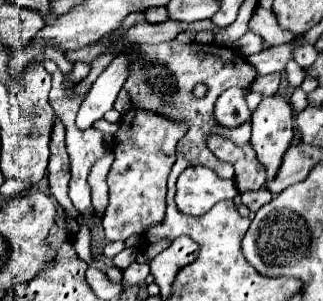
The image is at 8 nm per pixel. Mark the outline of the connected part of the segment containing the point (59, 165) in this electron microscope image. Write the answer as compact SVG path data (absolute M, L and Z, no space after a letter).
M56 119L56 129L52 131L52 157L48 165L48 189L50 195L64 207L66 213L74 213L72 201L68 197L68 179L70 179L70 161L64 145L64 125Z

